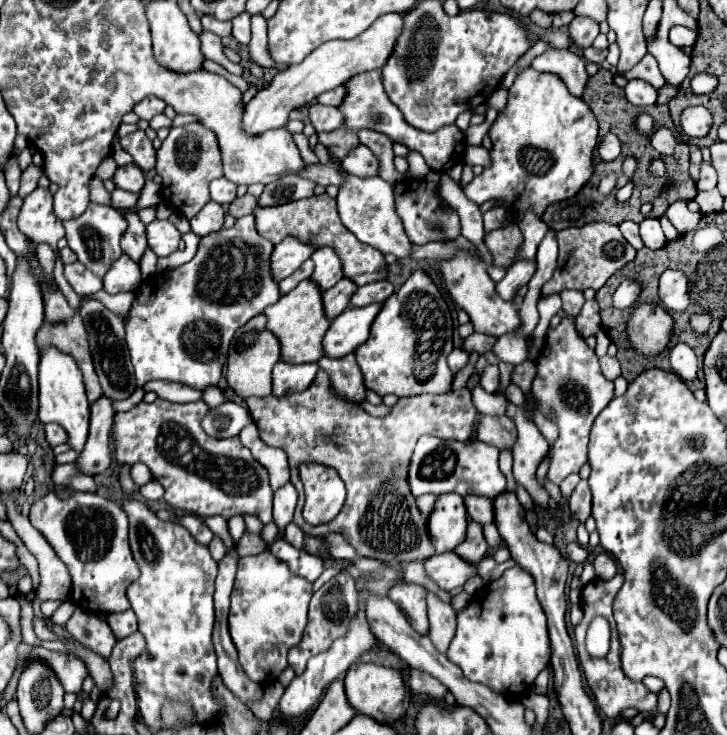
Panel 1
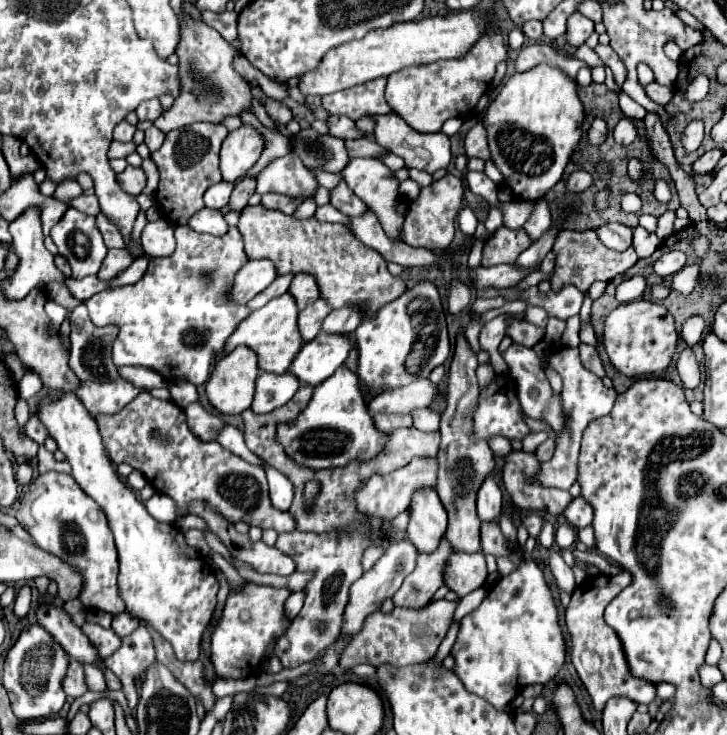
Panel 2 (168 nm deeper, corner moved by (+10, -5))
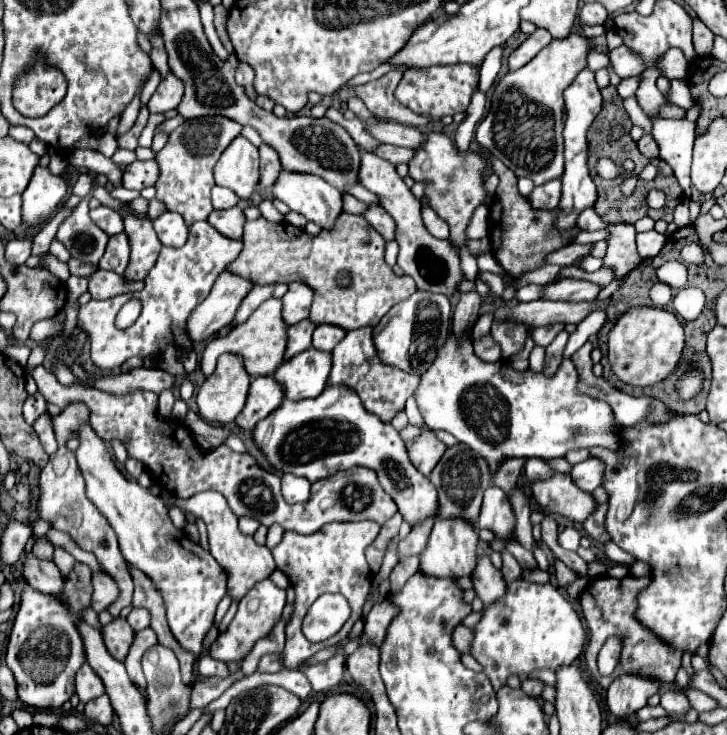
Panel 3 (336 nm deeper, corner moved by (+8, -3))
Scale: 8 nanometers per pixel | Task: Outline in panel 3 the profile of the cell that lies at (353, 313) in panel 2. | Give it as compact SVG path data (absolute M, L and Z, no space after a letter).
M318 325L314 329L314 337L312 337L312 347L320 349L320 351L332 351L346 335L346 329L338 327L338 325Z

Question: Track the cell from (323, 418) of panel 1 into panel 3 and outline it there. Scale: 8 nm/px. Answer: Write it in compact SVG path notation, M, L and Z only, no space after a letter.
M426 427L422 429L420 437L412 439L412 441L406 441L406 451L408 451L408 457L410 457L412 465L426 477L436 467L444 449L446 449L446 445L440 439L436 439L434 431L430 431Z

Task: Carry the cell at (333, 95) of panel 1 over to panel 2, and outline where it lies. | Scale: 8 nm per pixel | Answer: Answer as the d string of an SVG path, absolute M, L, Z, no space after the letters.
M372 79L350 89L342 89L322 97L324 107L330 115L346 115L350 119L360 119L364 115L386 115L392 113L384 99L386 79Z

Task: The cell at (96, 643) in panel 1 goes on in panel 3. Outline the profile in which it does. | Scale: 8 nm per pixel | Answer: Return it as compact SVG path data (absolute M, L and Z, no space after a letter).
M114 619L112 623L102 627L104 645L110 651L110 655L116 657L118 661L124 661L130 645L132 645L132 637L134 637L134 631L126 623L126 619Z

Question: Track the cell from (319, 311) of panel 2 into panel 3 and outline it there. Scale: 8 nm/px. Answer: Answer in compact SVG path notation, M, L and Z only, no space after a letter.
M306 319L306 321L300 321L296 325L290 325L288 327L288 349L286 349L286 359L296 355L296 353L302 353L306 351L308 347L312 347L312 333L314 333L316 325Z

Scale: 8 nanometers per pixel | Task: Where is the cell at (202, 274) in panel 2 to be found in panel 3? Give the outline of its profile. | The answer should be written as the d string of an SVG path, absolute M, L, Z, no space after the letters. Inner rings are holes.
M196 221L190 225L190 235L184 247L168 249L162 247L154 267L144 279L144 289L136 293L124 293L120 297L96 301L92 299L78 313L78 329L90 337L92 345L92 361L100 369L116 369L130 357L160 357L168 345L176 345L174 329L182 329L186 333L186 323L190 313L208 297L218 275L240 255L242 241L228 239L218 233L206 221ZM130 299L138 299L142 303L142 311L138 321L120 331L114 327L114 317L124 303Z

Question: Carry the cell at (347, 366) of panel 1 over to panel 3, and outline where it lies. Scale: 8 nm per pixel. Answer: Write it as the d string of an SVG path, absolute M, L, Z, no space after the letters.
M328 385L320 397L308 401L286 399L282 407L254 427L254 441L266 453L272 467L280 473L306 477L310 483L352 467L374 469L380 477L380 485L396 501L398 511L412 527L440 515L436 487L408 461L398 431L368 413L350 387Z

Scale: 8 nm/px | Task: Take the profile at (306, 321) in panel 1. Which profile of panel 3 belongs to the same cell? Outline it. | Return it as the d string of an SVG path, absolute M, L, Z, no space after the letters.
M268 299L264 301L250 317L248 321L236 325L232 331L228 331L226 335L220 335L216 339L212 339L202 355L202 371L208 377L218 363L218 357L222 353L236 353L244 357L244 367L250 373L250 377L260 377L260 375L272 375L276 373L278 365L284 361L284 353L286 353L286 345L288 345L288 325L282 317L282 301L280 299Z

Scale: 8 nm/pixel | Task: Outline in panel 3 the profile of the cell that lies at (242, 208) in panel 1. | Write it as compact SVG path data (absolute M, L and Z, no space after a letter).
M262 143L260 145L260 181L256 185L256 193L262 193L268 187L272 187L272 183L276 181L276 173L280 173L278 153L270 149L266 143Z

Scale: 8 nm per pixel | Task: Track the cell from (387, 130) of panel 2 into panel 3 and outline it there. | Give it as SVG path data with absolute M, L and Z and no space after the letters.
M426 133L426 139L420 143L420 147L416 149L414 157L408 161L410 167L410 177L414 181L430 181L430 187L426 189L426 195L430 199L430 207L442 217L446 219L446 223L450 225L450 239L454 243L460 245L460 267L462 273L468 281L476 279L478 267L476 267L476 259L474 255L470 255L464 247L466 235L464 229L474 213L474 209L484 201L486 193L484 193L484 179L482 179L482 171L486 167L486 159L480 153L460 153L456 149L456 145L444 135L444 133Z

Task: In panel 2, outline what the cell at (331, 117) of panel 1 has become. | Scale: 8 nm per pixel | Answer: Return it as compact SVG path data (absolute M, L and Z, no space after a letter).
M332 115L328 117L328 125L330 125L330 135L340 137L340 139L360 139L366 137L350 117L340 117L340 115Z

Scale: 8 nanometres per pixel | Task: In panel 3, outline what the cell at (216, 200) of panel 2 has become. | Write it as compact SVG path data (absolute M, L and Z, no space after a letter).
M216 185L212 189L212 205L214 205L214 209L230 209L230 207L238 205L238 197L230 189Z

